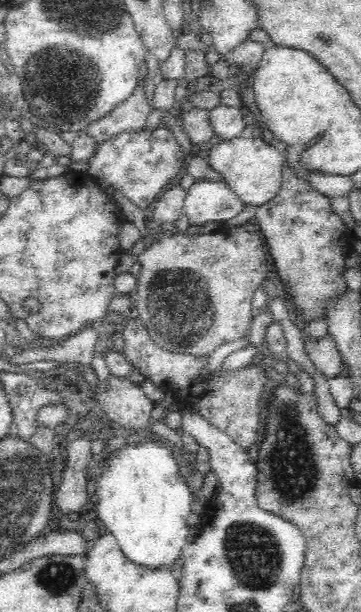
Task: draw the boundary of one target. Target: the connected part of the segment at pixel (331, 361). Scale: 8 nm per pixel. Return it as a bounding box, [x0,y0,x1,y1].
[302,334,342,378]

